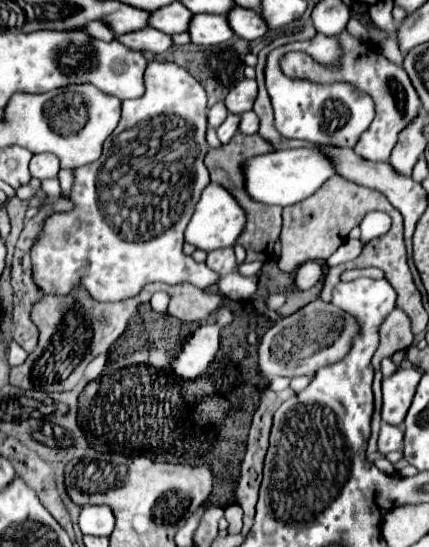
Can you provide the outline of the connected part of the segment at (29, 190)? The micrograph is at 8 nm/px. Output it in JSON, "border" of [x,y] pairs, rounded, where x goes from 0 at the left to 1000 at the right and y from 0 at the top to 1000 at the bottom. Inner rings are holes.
{"border":[[[77,324],[63,338],[49,338],[49,342],[40,346],[40,360],[44,360],[44,364],[77,364],[91,349],[96,349],[96,331]]]}

